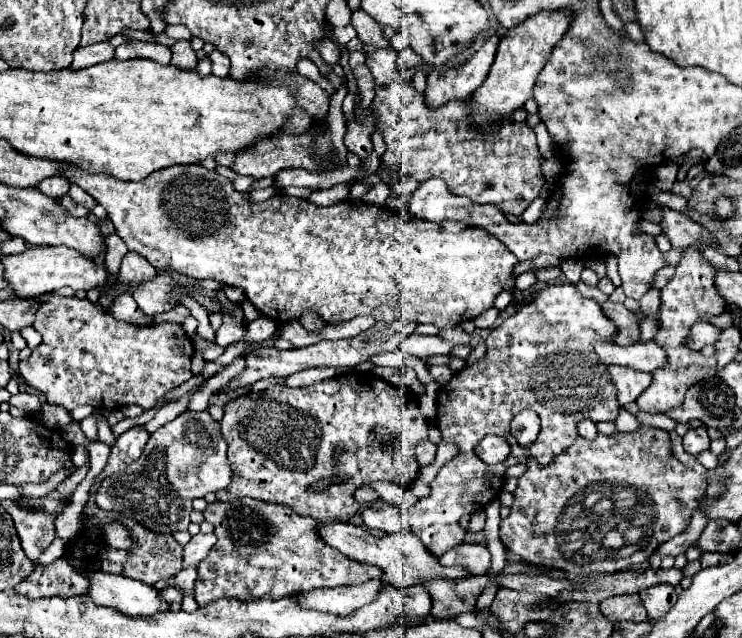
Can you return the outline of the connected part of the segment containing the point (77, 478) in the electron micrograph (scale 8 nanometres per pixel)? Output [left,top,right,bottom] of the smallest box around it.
[18,461,90,515]

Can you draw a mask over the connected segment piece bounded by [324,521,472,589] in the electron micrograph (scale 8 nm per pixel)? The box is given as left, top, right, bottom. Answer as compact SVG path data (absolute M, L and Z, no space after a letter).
M336 521L336 523L324 523L324 541L328 541L328 545L338 549L346 557L352 557L354 561L364 561L364 563L384 569L384 583L390 583L398 589L408 589L416 583L432 581L432 579L452 579L454 581L454 579L464 579L464 577L472 575L464 567L444 567L440 563L440 559L434 557L424 547L424 543L410 531L400 531L400 533L386 535L386 537L378 539L378 537L372 537L362 527Z

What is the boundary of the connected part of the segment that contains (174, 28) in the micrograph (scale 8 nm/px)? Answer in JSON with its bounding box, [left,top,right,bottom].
[166,25,192,41]

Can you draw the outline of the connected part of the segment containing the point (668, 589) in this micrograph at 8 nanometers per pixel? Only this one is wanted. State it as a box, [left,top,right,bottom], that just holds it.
[640,583,678,621]

